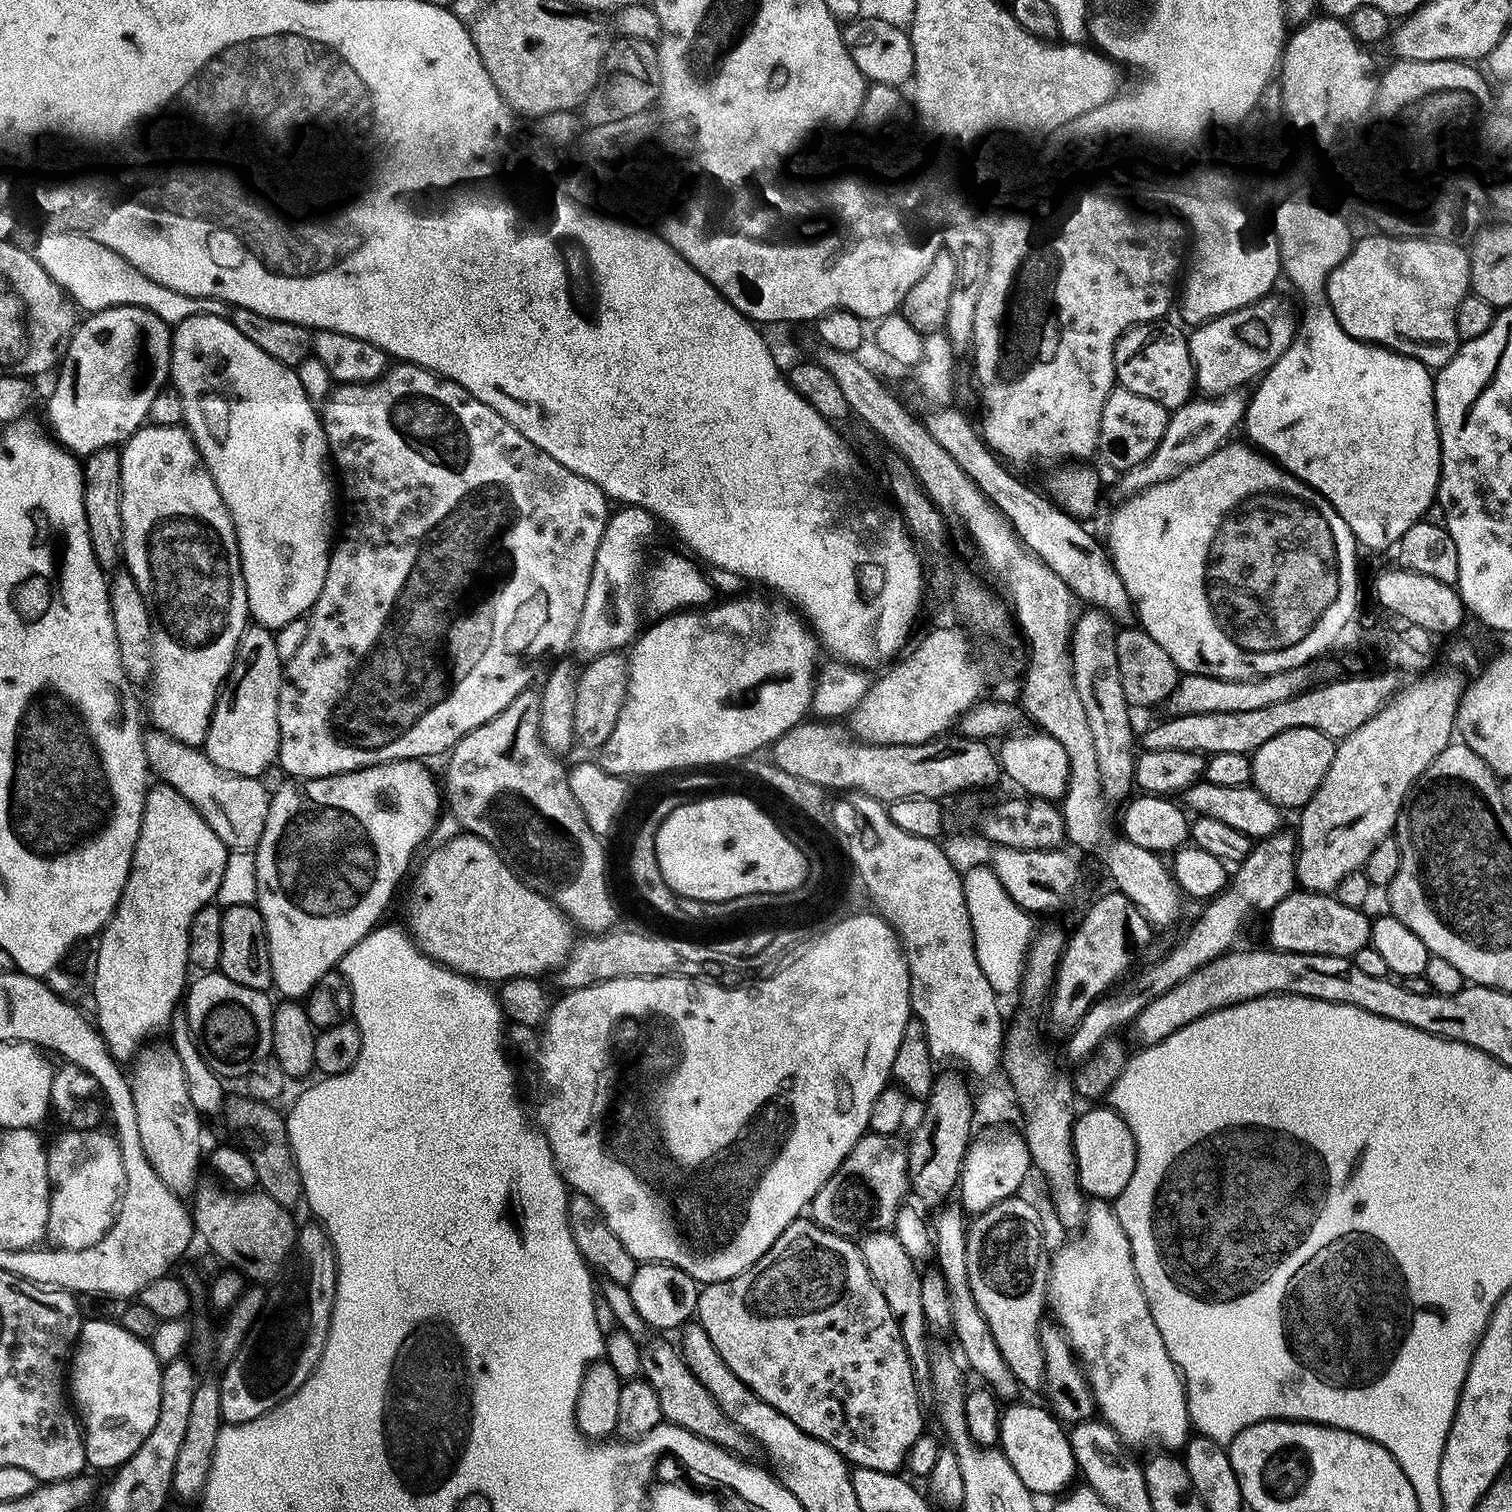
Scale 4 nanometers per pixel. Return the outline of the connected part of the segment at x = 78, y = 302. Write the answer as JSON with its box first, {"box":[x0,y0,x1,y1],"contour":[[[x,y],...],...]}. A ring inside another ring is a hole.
{"box":[34,230,232,326],"contour":[[[79,230],[71,231],[42,233],[36,240],[34,255],[36,261],[46,270],[46,274],[54,278],[54,282],[58,282],[72,297],[77,309],[91,314],[114,306],[138,306],[158,314],[158,318],[162,318],[162,322],[169,326],[178,325],[188,317],[199,315],[224,319],[231,315],[232,306],[226,301],[180,294],[170,290],[170,286],[158,286],[158,282],[146,278],[142,270],[130,266],[130,262],[126,262],[122,254],[114,254],[114,250],[102,246],[102,242],[94,242],[94,238]]]}

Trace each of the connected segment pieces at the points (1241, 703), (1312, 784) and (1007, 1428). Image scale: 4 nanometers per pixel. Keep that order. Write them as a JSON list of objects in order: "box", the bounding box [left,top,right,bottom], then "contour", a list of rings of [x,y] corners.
[{"box":[1166,667,1313,716],"contour":[[[1311,667],[1291,668],[1269,676],[1223,680],[1217,676],[1203,676],[1189,672],[1181,675],[1176,689],[1168,695],[1166,710],[1168,716],[1189,716],[1190,714],[1220,714],[1265,708],[1274,702],[1288,700],[1305,691],[1313,683]]]},{"box":[1251,728,1337,810],"contour":[[[1313,728],[1286,730],[1270,738],[1270,742],[1262,742],[1262,746],[1251,753],[1251,783],[1266,799],[1274,802],[1277,808],[1299,810],[1310,802],[1322,778],[1326,778],[1326,770],[1330,770],[1330,762],[1334,762],[1336,746],[1337,741],[1331,736]]]},{"box":[998,1403,1078,1497],"contour":[[[1009,1403],[1001,1411],[998,1447],[1010,1462],[1010,1466],[1014,1466],[1018,1478],[1022,1478],[1022,1482],[1032,1493],[1037,1497],[1055,1497],[1073,1483],[1072,1475],[1075,1477],[1078,1472],[1076,1459],[1070,1450],[1068,1432],[1065,1425],[1061,1424],[1047,1407],[1018,1403]]]}]

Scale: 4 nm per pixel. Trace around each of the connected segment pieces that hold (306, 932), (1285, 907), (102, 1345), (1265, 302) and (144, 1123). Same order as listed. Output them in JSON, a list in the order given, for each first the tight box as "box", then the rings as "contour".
[{"box":[254,760,442,998],"contour":[[[392,760],[389,764],[375,764],[369,768],[363,768],[357,772],[343,772],[341,776],[323,776],[317,780],[300,780],[299,782],[286,782],[282,786],[278,786],[276,792],[271,793],[271,800],[269,802],[269,816],[266,818],[265,830],[261,836],[260,843],[254,849],[256,857],[256,898],[255,903],[260,909],[264,925],[266,926],[266,938],[268,939],[268,949],[270,950],[270,966],[272,967],[272,983],[275,991],[280,991],[279,994],[284,998],[304,998],[311,991],[313,986],[319,981],[327,972],[333,971],[339,965],[343,956],[346,955],[363,936],[367,936],[373,928],[381,923],[380,915],[388,908],[388,903],[392,900],[392,895],[396,892],[396,887],[400,884],[400,879],[404,876],[404,871],[408,868],[408,863],[412,860],[412,855],[416,852],[416,847],[427,838],[432,832],[432,827],[436,824],[436,815],[440,812],[440,800],[442,804],[442,788],[436,785],[436,780],[432,777],[432,772],[427,768],[427,763],[420,760]]]},{"box":[1267,890,1372,957],"contour":[[[1293,890],[1282,902],[1267,913],[1268,940],[1277,952],[1298,954],[1326,954],[1352,957],[1355,952],[1372,943],[1372,920],[1364,912],[1343,904],[1332,894]]]},{"box":[70,1319,162,1470],"contour":[[[85,1319],[80,1326],[80,1334],[78,1343],[74,1348],[74,1355],[70,1360],[70,1396],[74,1401],[75,1411],[78,1413],[79,1423],[82,1425],[84,1433],[84,1458],[89,1465],[92,1464],[96,1468],[108,1468],[107,1470],[115,1470],[121,1464],[125,1464],[134,1454],[134,1450],[138,1450],[138,1446],[142,1446],[142,1442],[146,1442],[146,1434],[150,1434],[150,1430],[154,1430],[154,1422],[158,1422],[158,1402],[160,1401],[160,1369],[162,1365],[160,1360],[152,1353],[152,1346],[149,1341],[140,1340],[134,1334],[130,1334],[130,1330],[126,1330],[115,1319],[112,1320],[88,1320]]]},{"box":[1188,294,1298,397],"contour":[[[1269,294],[1254,301],[1248,308],[1227,312],[1191,329],[1188,336],[1188,349],[1196,375],[1196,388],[1204,391],[1201,393],[1205,397],[1220,397],[1227,392],[1243,389],[1245,387],[1243,384],[1263,376],[1269,368],[1274,366],[1274,362],[1278,362],[1278,358],[1282,358],[1282,354],[1296,337],[1298,316],[1297,313],[1292,313],[1291,306],[1282,297],[1276,295]]]},{"box":[130,1046,200,1198],"contour":[[[144,1046],[135,1053],[130,1067],[130,1083],[134,1098],[134,1114],[136,1115],[136,1136],[142,1142],[142,1150],[150,1162],[152,1169],[166,1182],[166,1186],[175,1196],[188,1198],[198,1183],[196,1171],[200,1168],[200,1112],[190,1102],[190,1090],[186,1082],[186,1070],[182,1070],[182,1062],[178,1054],[170,1046],[164,1048],[148,1048]]]}]

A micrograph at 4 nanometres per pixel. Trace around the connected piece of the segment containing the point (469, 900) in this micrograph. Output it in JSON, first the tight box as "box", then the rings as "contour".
{"box":[407,831,574,982],"contour":[[[461,831],[460,836],[452,836],[445,844],[440,844],[428,857],[424,860],[424,865],[420,868],[420,873],[416,876],[416,881],[412,884],[412,893],[408,896],[408,924],[407,931],[413,940],[420,945],[421,951],[431,956],[437,963],[451,968],[453,972],[458,972],[462,976],[471,976],[481,982],[492,982],[488,980],[496,980],[495,982],[503,982],[514,976],[532,976],[543,977],[543,972],[547,968],[551,970],[559,969],[564,963],[564,959],[568,957],[568,951],[572,949],[574,943],[573,925],[567,916],[552,903],[547,896],[540,895],[532,888],[528,887],[519,876],[513,872],[506,863],[503,856],[497,852],[495,846],[490,842],[486,842],[481,836],[476,836],[472,832]]]}

